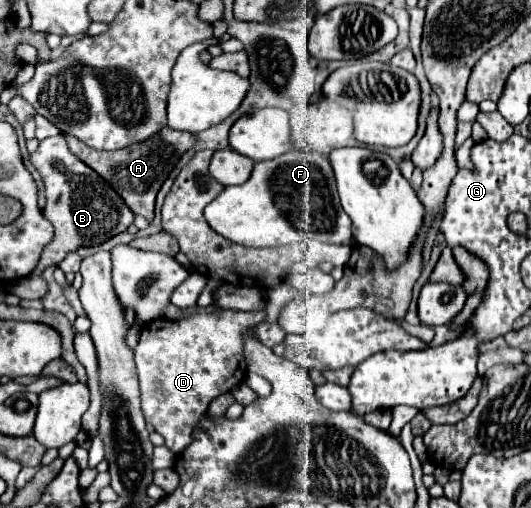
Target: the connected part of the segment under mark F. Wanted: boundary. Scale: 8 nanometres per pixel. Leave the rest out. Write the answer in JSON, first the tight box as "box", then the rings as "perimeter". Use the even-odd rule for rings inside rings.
{"box":[204,149,352,247],"perimeter":[[[296,149],[256,163],[250,179],[242,185],[226,187],[204,209],[204,215],[216,233],[244,247],[276,247],[302,241],[304,237],[342,245],[352,237],[350,217],[340,205],[330,161],[318,153]],[[312,219],[314,223],[308,223]]]}

